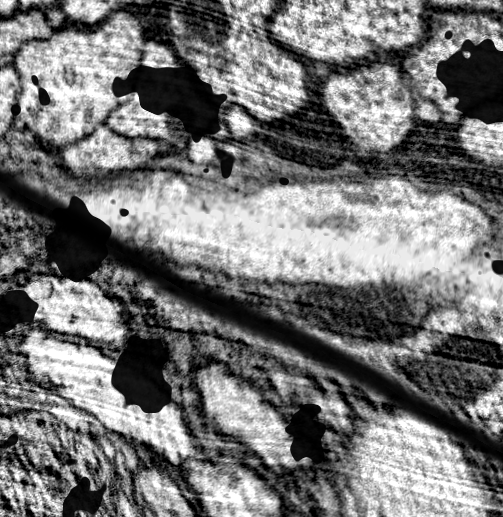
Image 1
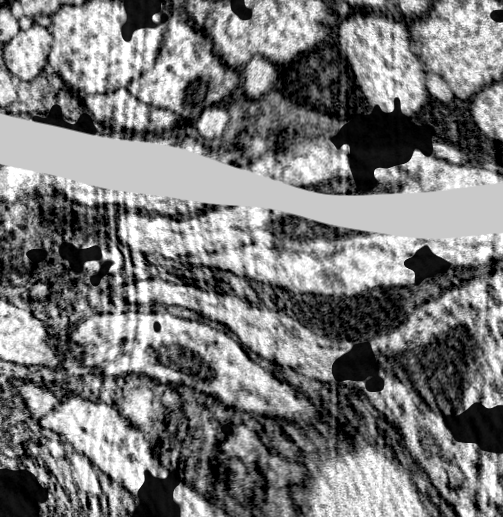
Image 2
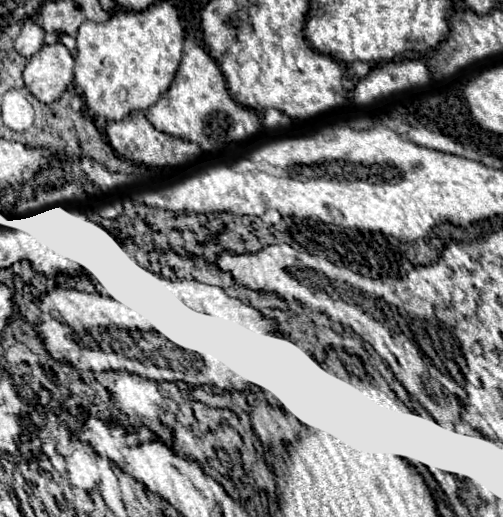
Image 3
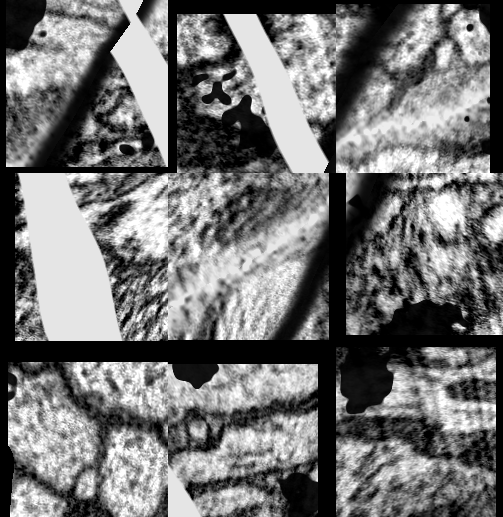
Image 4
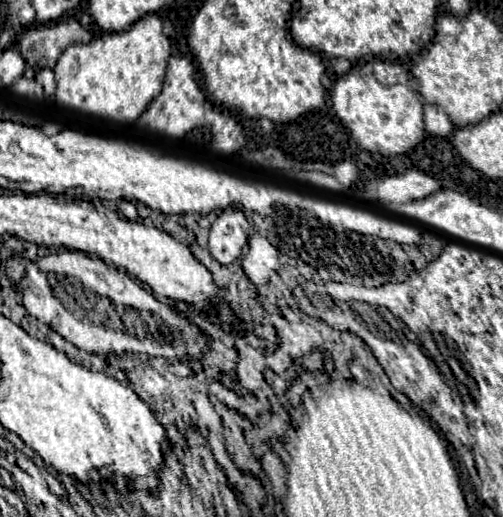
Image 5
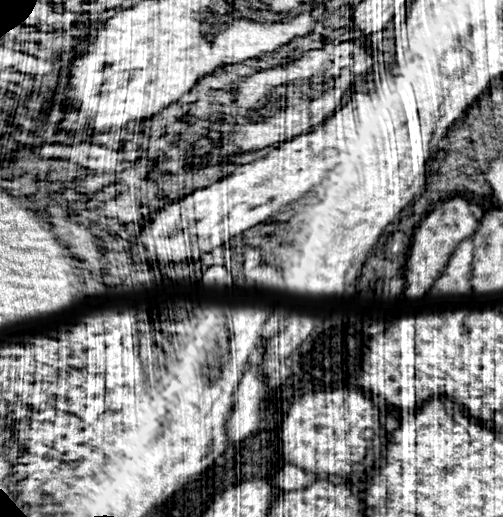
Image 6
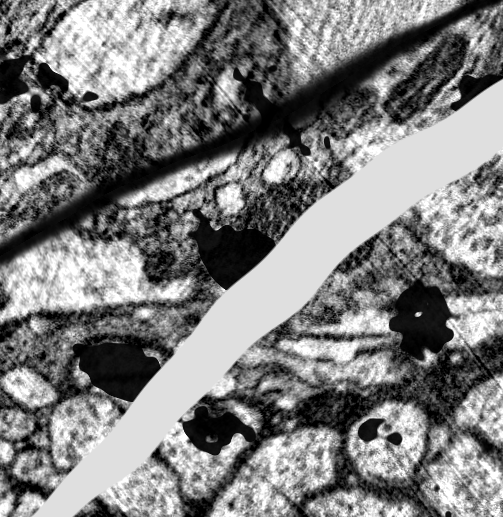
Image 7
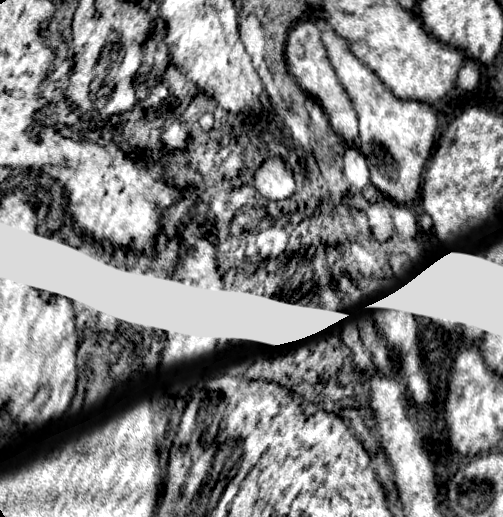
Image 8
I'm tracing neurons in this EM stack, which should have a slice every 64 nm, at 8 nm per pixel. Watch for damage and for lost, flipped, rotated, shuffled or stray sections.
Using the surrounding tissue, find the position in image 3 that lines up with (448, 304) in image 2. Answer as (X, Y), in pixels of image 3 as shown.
(447, 277)

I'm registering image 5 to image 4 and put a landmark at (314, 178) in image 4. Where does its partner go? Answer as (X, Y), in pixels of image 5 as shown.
(391, 304)

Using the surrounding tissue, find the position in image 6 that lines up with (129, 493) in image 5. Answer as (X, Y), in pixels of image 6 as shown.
(99, 52)

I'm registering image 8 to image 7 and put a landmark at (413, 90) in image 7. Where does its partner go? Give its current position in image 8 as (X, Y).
(215, 476)

